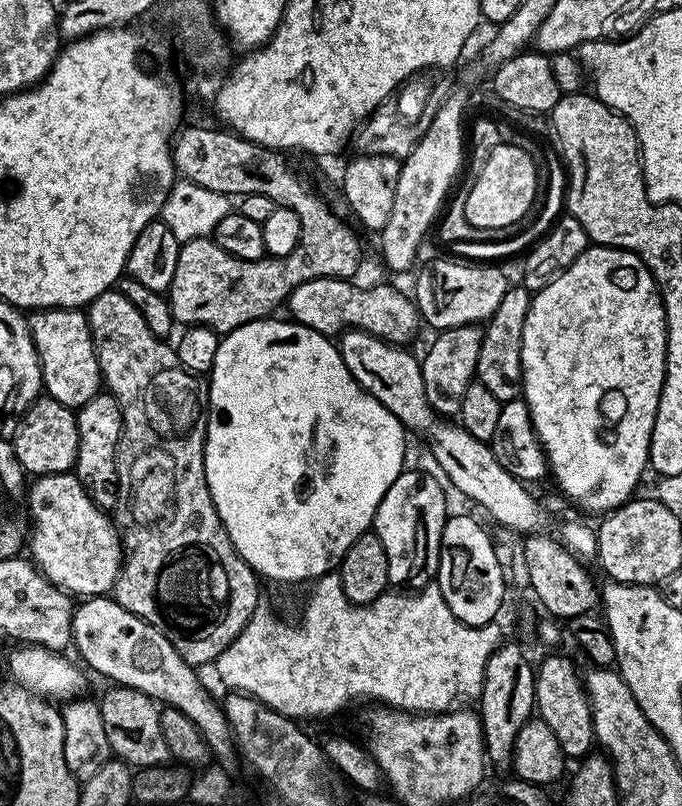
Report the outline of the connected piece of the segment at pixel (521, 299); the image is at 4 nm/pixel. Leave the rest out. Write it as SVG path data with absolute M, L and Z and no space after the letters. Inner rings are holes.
M510 286L506 290L506 294L502 294L498 308L486 321L486 327L483 329L484 337L482 346L478 350L475 379L482 386L486 386L486 390L490 390L490 394L494 394L494 398L498 398L502 402L515 400L522 392L524 375L520 358L520 339L522 338L522 326L531 304L532 296L527 288Z

